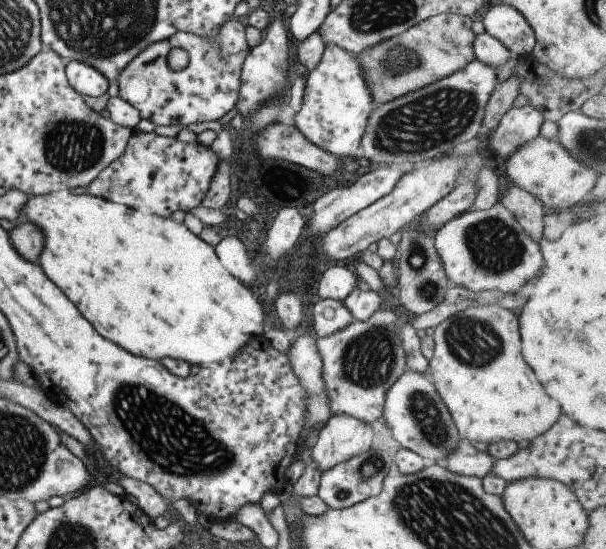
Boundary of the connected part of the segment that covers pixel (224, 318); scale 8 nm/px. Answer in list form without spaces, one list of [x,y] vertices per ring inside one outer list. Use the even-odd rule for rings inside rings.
[[[66,190],[30,197],[24,213],[44,229],[46,247],[40,255],[44,273],[72,299],[102,337],[130,353],[148,359],[182,359],[202,369],[218,365],[225,372],[237,354],[267,329],[264,303],[220,265],[215,247],[171,218],[144,214],[88,192],[74,195]]]

